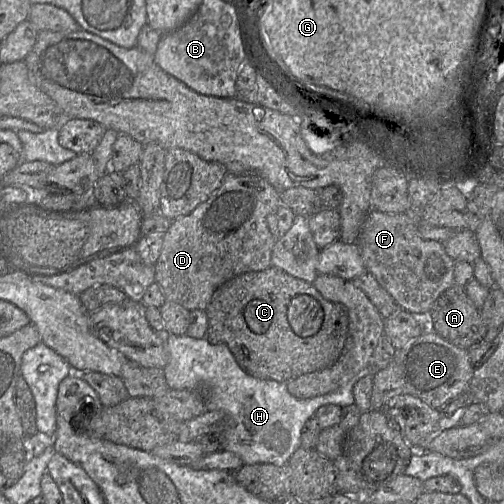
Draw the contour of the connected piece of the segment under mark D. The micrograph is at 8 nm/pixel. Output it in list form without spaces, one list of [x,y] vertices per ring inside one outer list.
[[[227,172],[222,184],[205,202],[199,204],[189,214],[172,220],[169,228],[163,234],[162,249],[159,258],[155,263],[155,282],[160,286],[166,301],[175,302],[190,312],[193,310],[205,310],[213,293],[226,281],[246,272],[262,271],[269,268],[271,266],[271,255],[277,236],[270,231],[267,225],[267,216],[271,213],[276,213],[280,205],[280,192],[260,175],[256,173],[236,174]]]

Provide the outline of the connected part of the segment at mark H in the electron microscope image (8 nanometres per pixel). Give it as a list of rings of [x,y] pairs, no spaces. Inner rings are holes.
[[[171,334],[165,345],[169,352],[169,361],[164,367],[168,387],[196,391],[207,403],[207,411],[219,410],[226,414],[222,450],[235,453],[243,465],[287,465],[293,453],[301,447],[301,431],[305,422],[314,417],[322,406],[343,408],[354,404],[355,384],[366,375],[373,374],[368,367],[334,392],[299,399],[289,393],[287,382],[259,379],[246,373],[225,344]]]

